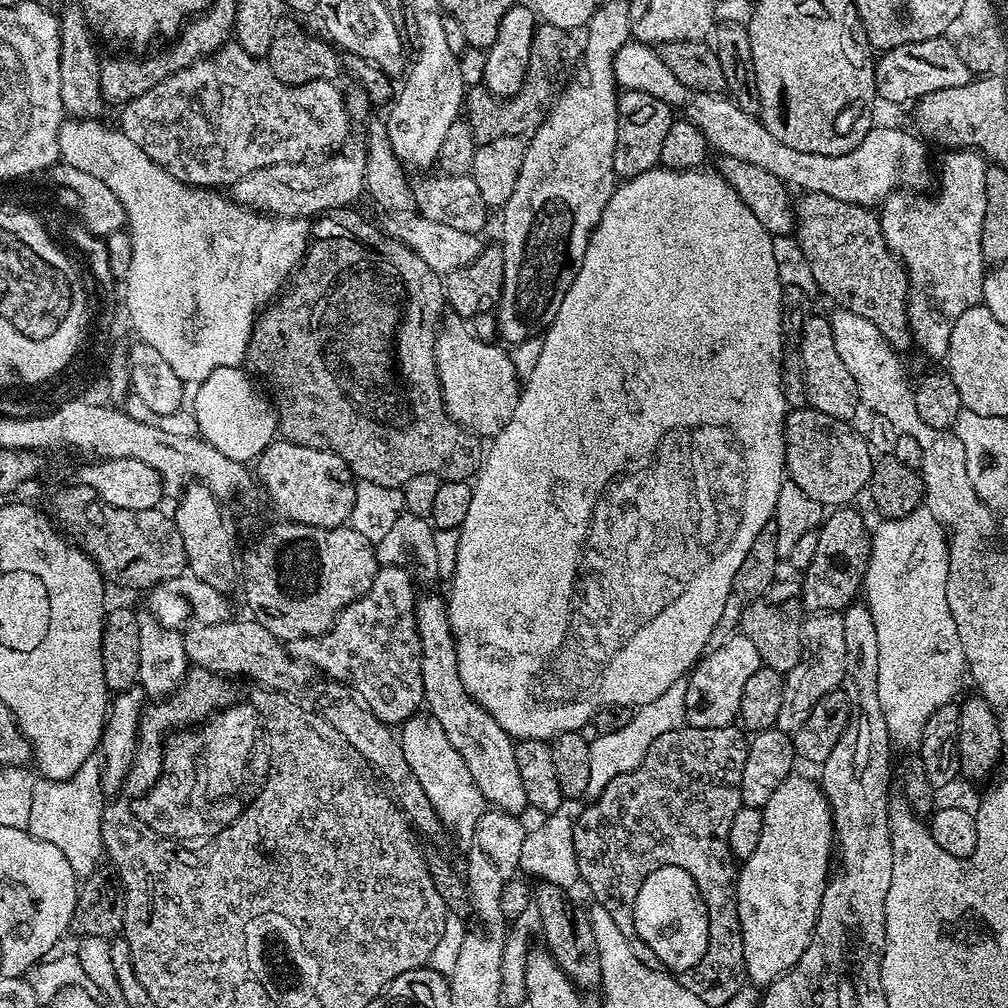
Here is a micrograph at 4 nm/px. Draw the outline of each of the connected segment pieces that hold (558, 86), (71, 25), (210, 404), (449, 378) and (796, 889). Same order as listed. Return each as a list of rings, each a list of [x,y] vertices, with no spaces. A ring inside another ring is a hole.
[[[541,23],[537,27],[536,33],[534,34],[534,39],[536,39],[536,52],[530,52],[532,72],[526,70],[526,78],[522,82],[522,90],[518,90],[518,94],[501,98],[499,96],[491,96],[483,86],[472,86],[467,89],[464,97],[463,111],[466,113],[466,119],[472,128],[477,145],[494,142],[494,138],[506,138],[507,136],[528,138],[531,137],[538,126],[542,126],[542,122],[548,116],[548,111],[555,104],[556,97],[563,92],[565,84],[570,79],[570,73],[577,67],[582,55],[581,41],[579,39],[575,40],[572,36],[575,35],[569,29],[559,28],[553,24]]]
[[[69,3],[59,13],[59,17],[62,102],[65,113],[69,117],[81,120],[100,120],[103,117],[104,108],[106,109],[106,101],[102,94],[102,78],[100,77],[102,56],[96,53],[97,41],[88,27],[79,3]]]
[[[243,367],[238,368],[216,368],[210,378],[206,378],[195,389],[196,401],[191,401],[191,411],[196,414],[196,427],[199,435],[207,444],[214,446],[226,458],[241,462],[255,461],[256,457],[266,450],[266,446],[277,439],[278,436],[278,417],[275,407],[270,406],[267,399],[260,400],[260,392],[252,385],[253,377],[244,373]]]
[[[455,314],[445,315],[439,325],[436,369],[440,389],[446,410],[459,424],[481,438],[494,438],[514,415],[514,406],[520,401],[522,379],[516,373],[511,355],[499,343],[487,344],[468,328],[471,327]]]
[[[793,774],[774,790],[770,802],[762,809],[762,838],[754,854],[743,861],[736,877],[736,909],[742,922],[742,946],[746,958],[748,980],[756,986],[773,984],[784,972],[790,971],[802,958],[816,925],[816,915],[822,902],[824,887],[834,864],[834,833],[832,811],[824,797],[824,789],[815,779]]]

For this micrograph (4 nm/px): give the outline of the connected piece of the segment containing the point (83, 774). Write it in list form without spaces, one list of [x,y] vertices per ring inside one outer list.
[[[94,754],[65,780],[37,779],[33,786],[28,833],[42,842],[50,842],[66,854],[77,874],[87,874],[97,867],[99,856],[105,855],[102,822],[106,793],[100,773],[101,757]]]

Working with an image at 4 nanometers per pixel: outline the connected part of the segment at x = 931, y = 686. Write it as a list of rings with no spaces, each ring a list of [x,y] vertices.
[[[926,506],[915,508],[906,518],[881,519],[872,532],[872,553],[864,575],[863,595],[870,614],[874,618],[874,630],[878,634],[878,703],[886,718],[888,739],[893,749],[919,745],[922,730],[930,714],[938,706],[946,706],[957,698],[960,679],[965,679],[966,665],[962,638],[958,638],[958,626],[950,614],[946,602],[948,581],[948,538],[944,525],[934,518]]]

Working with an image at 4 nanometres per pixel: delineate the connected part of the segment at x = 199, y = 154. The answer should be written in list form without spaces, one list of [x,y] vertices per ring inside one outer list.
[[[229,42],[223,44],[212,55],[203,56],[201,60],[196,60],[190,66],[170,74],[162,82],[158,82],[158,86],[150,86],[150,90],[146,90],[146,94],[138,94],[138,98],[128,101],[119,109],[120,121],[118,121],[118,127],[121,132],[126,134],[126,138],[130,138],[130,142],[134,142],[134,146],[139,146],[144,153],[150,154],[150,158],[154,158],[154,162],[158,166],[162,166],[162,170],[166,170],[183,184],[191,184],[194,188],[220,190],[225,187],[223,184],[235,186],[242,178],[254,174],[254,170],[262,170],[266,166],[278,166],[279,164],[299,164],[307,161],[311,157],[308,156],[311,152],[329,151],[328,153],[331,153],[333,150],[343,149],[345,147],[345,145],[343,146],[344,139],[348,136],[350,117],[345,93],[343,91],[340,93],[335,88],[336,86],[333,81],[322,79],[306,82],[304,85],[287,85],[286,82],[280,82],[271,73],[263,59],[251,56],[237,42]]]

